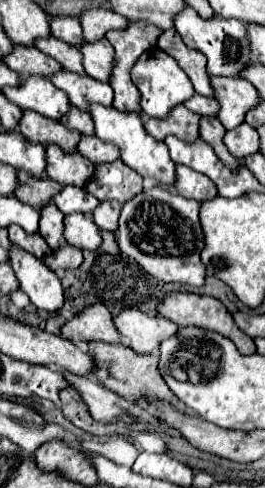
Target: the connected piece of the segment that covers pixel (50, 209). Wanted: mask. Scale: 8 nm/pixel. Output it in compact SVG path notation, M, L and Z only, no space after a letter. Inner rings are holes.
M45 205L39 209L39 235L47 241L51 249L63 243L63 213L53 205Z

